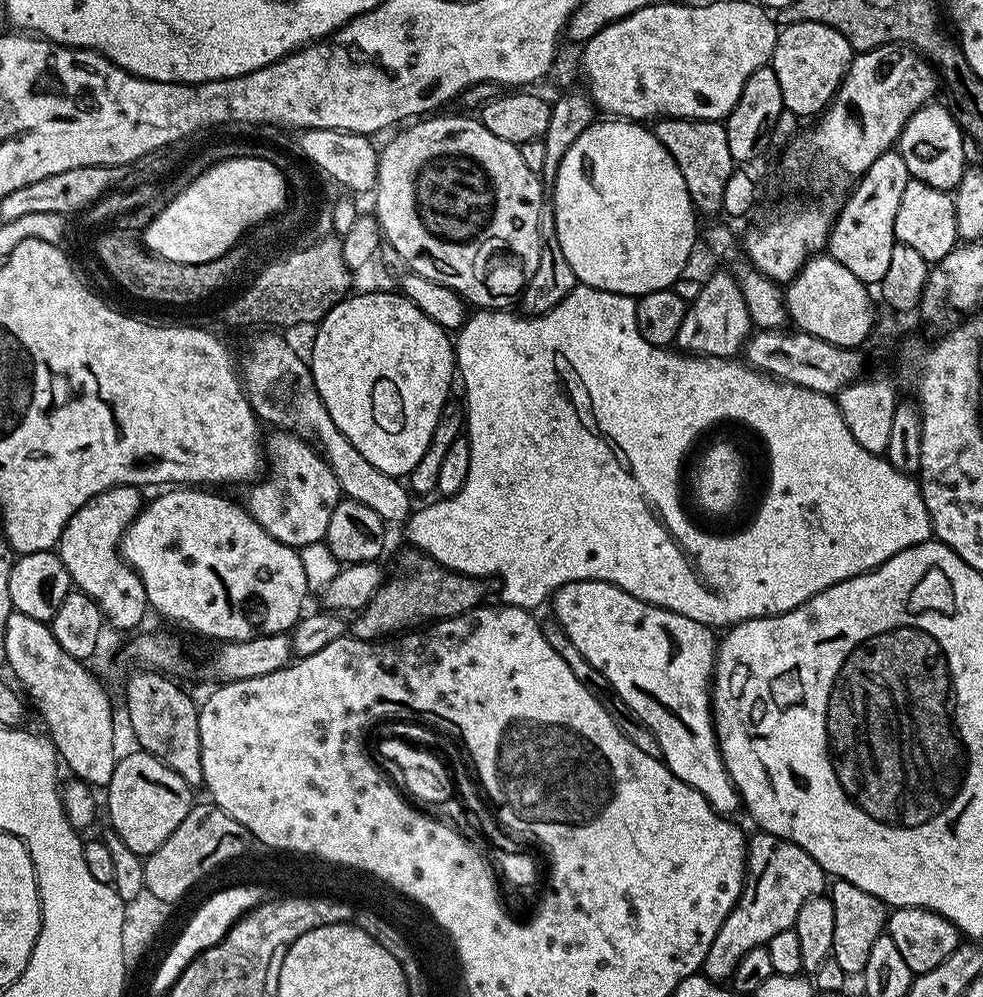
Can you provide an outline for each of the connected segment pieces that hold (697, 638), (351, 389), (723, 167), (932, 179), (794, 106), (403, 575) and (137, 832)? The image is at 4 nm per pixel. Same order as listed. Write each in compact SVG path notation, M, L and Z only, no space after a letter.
M579 580L570 582L556 589L550 605L556 611L555 620L574 642L574 646L607 678L614 691L638 714L638 718L658 738L660 759L675 776L682 778L698 794L710 802L714 811L732 814L741 807L740 795L728 777L720 747L716 741L716 726L712 722L712 697L710 685L714 679L714 653L718 640L713 629L706 624L699 624L682 614L674 614L665 608L655 608L631 596L626 590L601 580Z
M396 290L357 291L355 294L349 294L325 314L323 320L319 321L316 330L316 341L312 344L310 372L312 368L312 380L316 383L315 395L319 396L326 406L330 418L334 418L334 426L338 426L338 430L342 430L342 434L346 434L348 441L360 451L362 458L366 458L366 462L370 462L378 470L391 476L407 477L414 470L414 466L418 466L422 454L426 454L436 427L440 425L440 421L445 415L444 403L448 400L448 387L452 384L452 376L454 380L454 344L449 333L432 321L414 301Z
M666 118L659 121L655 134L679 166L695 209L701 214L720 214L725 185L736 168L730 154L727 127L719 121Z
M936 103L922 104L913 111L912 117L905 122L904 129L900 131L898 151L906 162L906 170L911 179L921 180L934 189L950 192L959 187L960 180L966 175L966 167L964 168L966 136L951 111Z
M805 20L798 24L789 24L776 37L776 48L770 57L770 67L778 78L778 86L782 86L782 98L785 109L796 116L812 116L823 113L830 101L835 97L840 81L854 55L854 49L848 39L836 28L829 25L815 24L812 20Z
M407 550L396 560L396 573L389 575L381 583L380 589L370 598L370 602L351 621L350 632L358 640L377 642L415 629L425 622L444 620L448 616L457 616L471 608L481 607L485 603L489 581L479 576L464 576L440 567L430 556L419 550Z
M135 751L117 759L114 778L110 778L106 789L108 820L112 823L111 831L122 838L134 854L147 858L178 830L178 826L182 826L182 818L192 809L194 792L182 777L170 770L170 766L146 751Z

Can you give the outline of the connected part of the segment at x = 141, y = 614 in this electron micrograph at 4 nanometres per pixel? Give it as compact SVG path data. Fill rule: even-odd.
M121 486L109 488L101 496L95 496L89 504L84 504L68 519L68 525L62 530L58 545L60 561L66 566L73 585L94 600L100 608L100 613L104 615L105 621L116 628L136 628L147 618L148 612L150 613L146 586L142 586L139 574L118 551L118 545L124 533L127 532L128 525L136 519L142 508L140 496L136 492L139 491L135 487Z

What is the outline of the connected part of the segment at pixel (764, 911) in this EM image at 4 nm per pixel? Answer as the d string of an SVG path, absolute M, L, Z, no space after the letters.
M768 832L754 834L746 844L744 888L726 922L722 922L714 942L710 942L710 954L704 959L702 972L709 980L727 981L742 954L765 947L774 934L782 934L782 930L793 927L798 910L802 910L802 902L821 895L826 888L825 872L801 847Z

